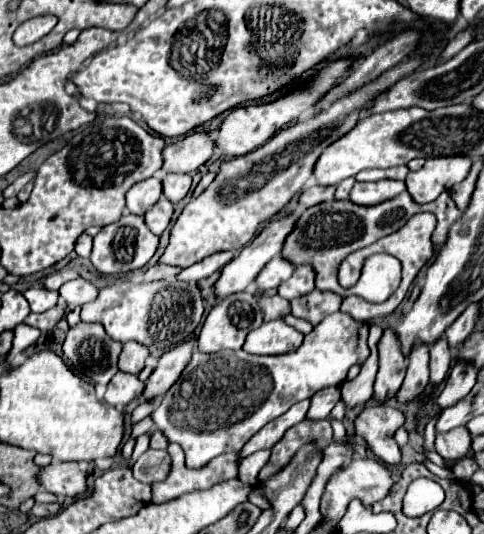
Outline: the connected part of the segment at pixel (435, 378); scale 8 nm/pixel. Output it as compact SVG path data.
M442 336L430 348L430 386L432 388L440 386L446 380L448 370L450 370L450 362L452 362L452 354L450 354L446 336Z

